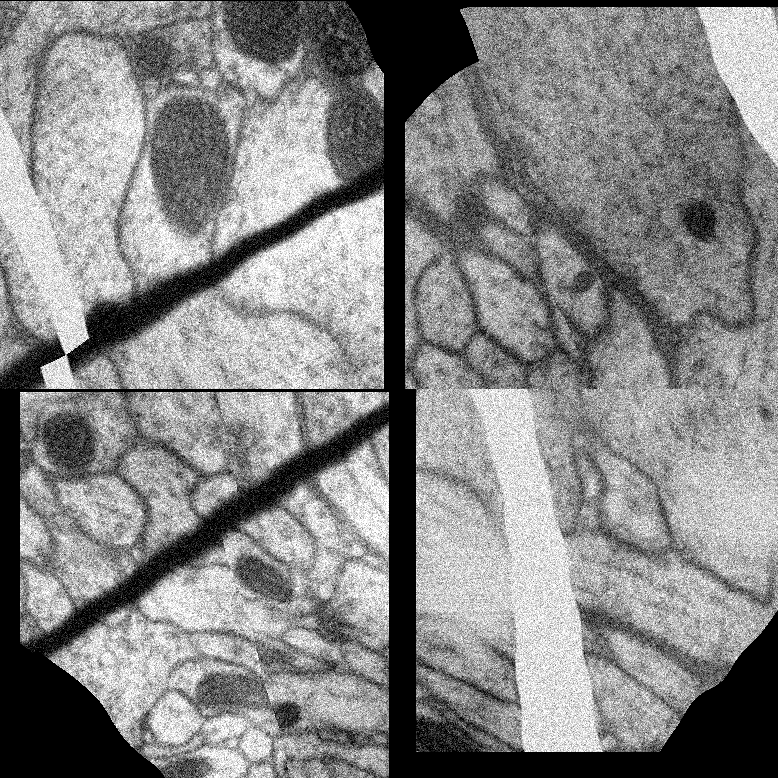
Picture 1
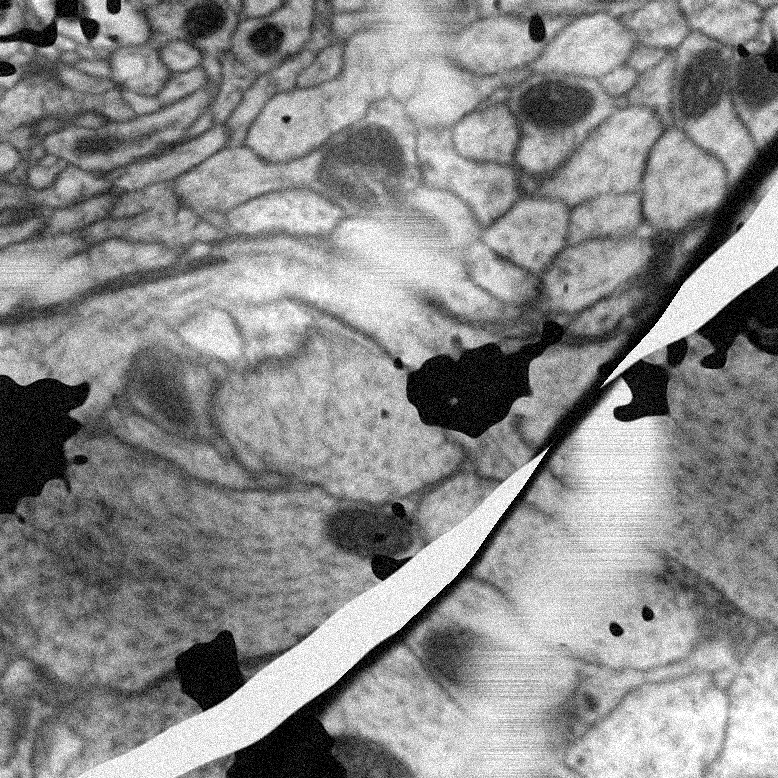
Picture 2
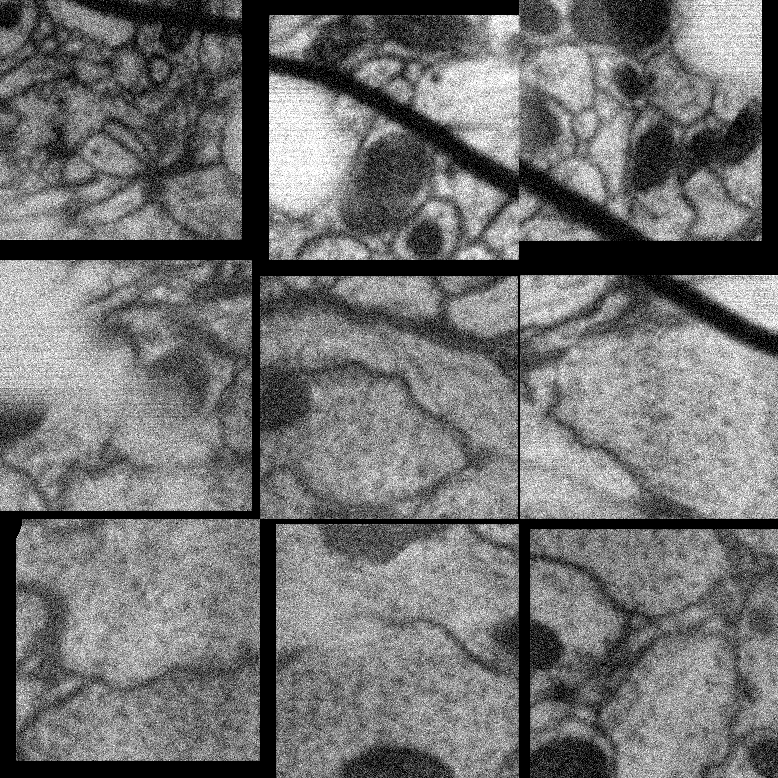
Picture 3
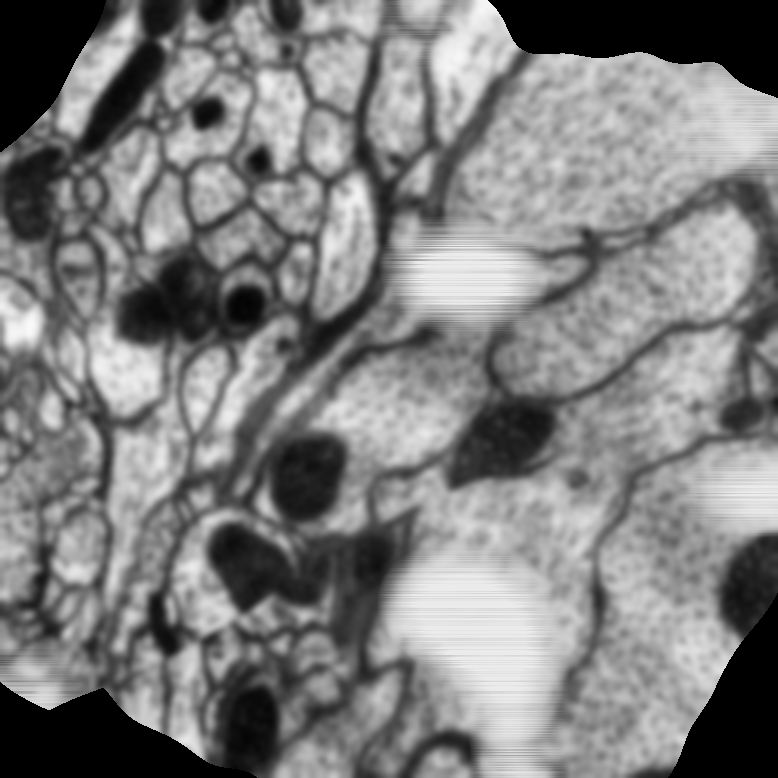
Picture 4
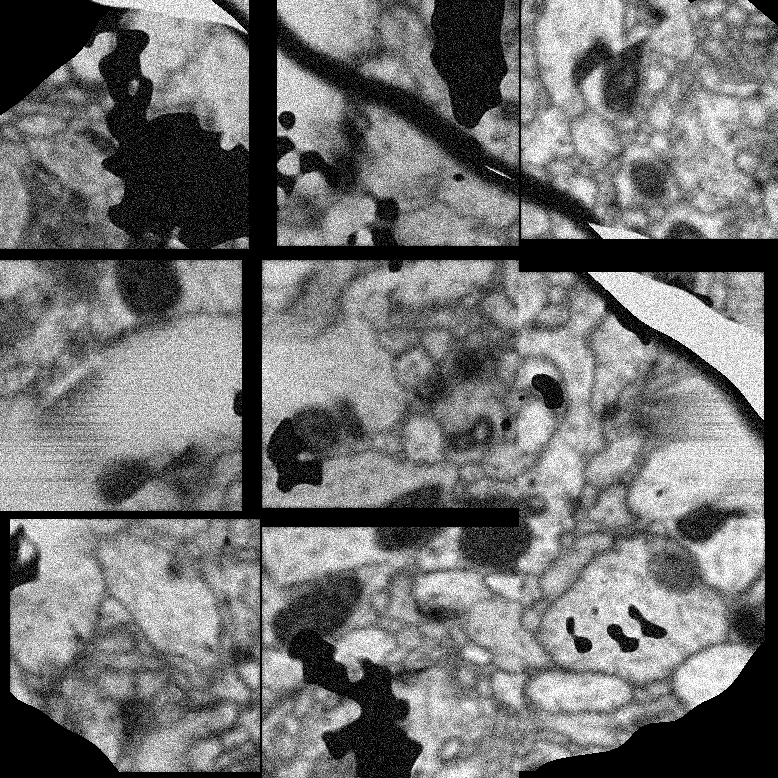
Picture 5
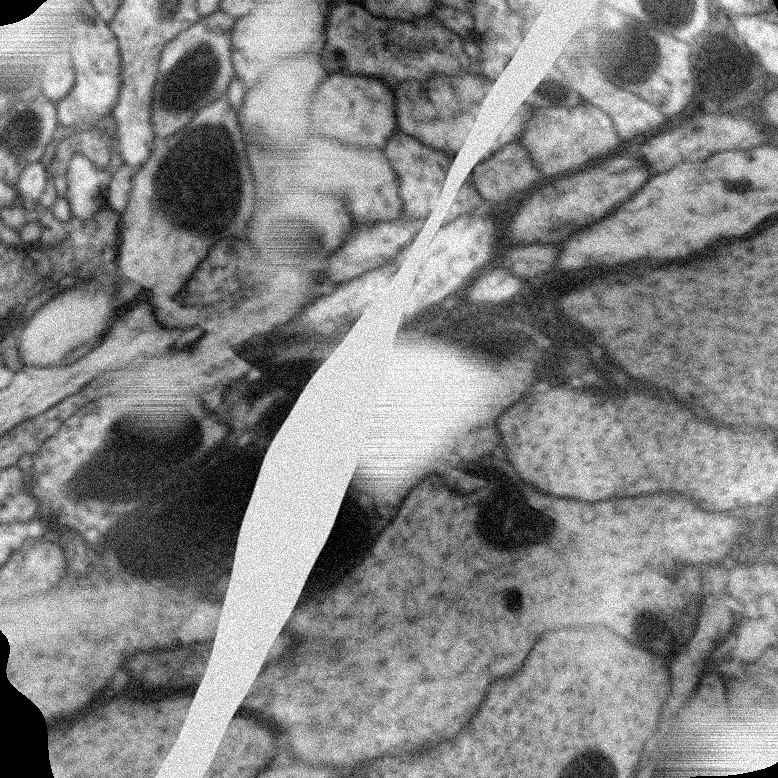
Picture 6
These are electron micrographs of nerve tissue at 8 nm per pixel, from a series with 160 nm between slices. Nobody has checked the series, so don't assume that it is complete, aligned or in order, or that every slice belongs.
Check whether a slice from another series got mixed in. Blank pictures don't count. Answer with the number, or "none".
5

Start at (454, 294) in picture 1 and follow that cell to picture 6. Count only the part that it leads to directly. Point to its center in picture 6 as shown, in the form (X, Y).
(561, 140)

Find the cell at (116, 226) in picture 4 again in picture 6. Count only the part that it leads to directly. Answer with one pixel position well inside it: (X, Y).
(289, 25)

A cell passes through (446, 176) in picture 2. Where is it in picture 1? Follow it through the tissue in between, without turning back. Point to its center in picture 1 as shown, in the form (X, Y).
(155, 471)

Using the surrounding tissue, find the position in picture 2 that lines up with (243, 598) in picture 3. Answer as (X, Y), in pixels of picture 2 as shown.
(281, 611)

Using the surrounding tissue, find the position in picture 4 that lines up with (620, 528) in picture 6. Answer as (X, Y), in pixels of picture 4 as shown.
(664, 369)

